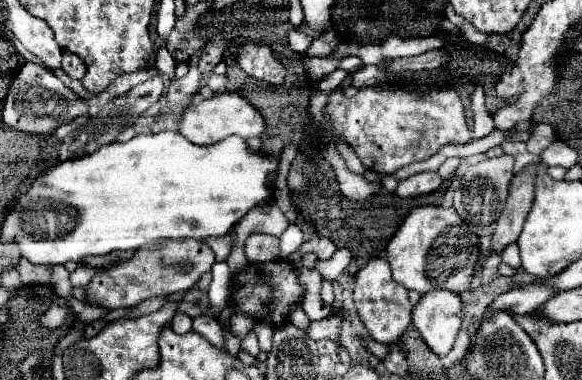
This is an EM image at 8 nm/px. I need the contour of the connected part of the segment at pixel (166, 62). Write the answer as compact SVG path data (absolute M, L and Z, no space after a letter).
M160 48L157 52L156 67L163 73L170 77L172 81L175 80L175 61L171 54L168 54L166 48Z

